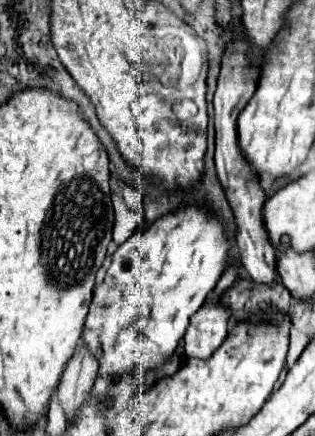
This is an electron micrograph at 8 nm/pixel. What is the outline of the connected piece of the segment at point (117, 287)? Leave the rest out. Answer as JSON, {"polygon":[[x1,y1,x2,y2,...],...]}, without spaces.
{"polygon":[[194,205,158,219,146,231,136,231,126,243,122,243,112,255,112,265,106,271,104,281,94,289,82,331,84,347,98,361,98,375,118,379,118,375,154,371,168,363,176,347,182,343,190,315,202,307,206,295,218,283,226,265,228,249,230,245,222,221]]}

